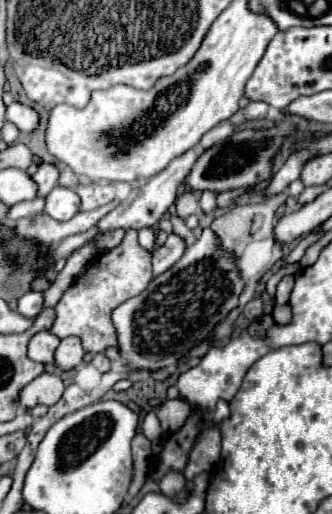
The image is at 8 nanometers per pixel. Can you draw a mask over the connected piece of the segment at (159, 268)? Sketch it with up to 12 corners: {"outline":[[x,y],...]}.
{"outline":[[179,236],[153,252],[153,276],[169,270],[185,252]]}

